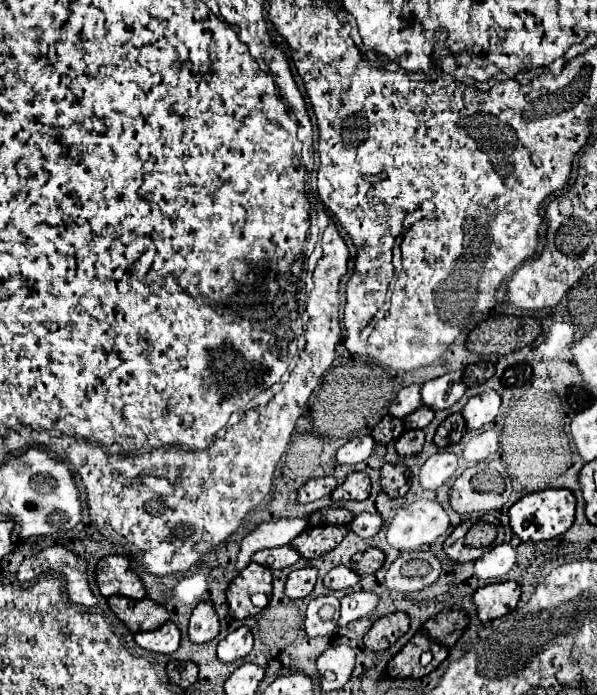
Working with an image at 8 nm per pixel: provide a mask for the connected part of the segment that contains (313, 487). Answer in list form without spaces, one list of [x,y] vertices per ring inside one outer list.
[[[323,476],[323,478],[311,478],[307,484],[301,486],[299,490],[299,504],[315,502],[323,496],[329,496],[337,488],[337,480],[333,476]]]

